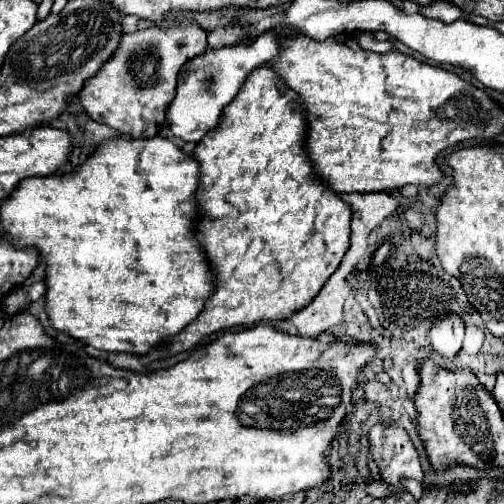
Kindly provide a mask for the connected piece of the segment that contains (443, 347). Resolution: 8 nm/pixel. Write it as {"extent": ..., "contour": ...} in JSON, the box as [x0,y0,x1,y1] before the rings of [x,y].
{"extent":[428,313,464,359],"contour":[[[456,313],[438,317],[438,321],[428,331],[432,347],[448,359],[454,359],[462,347],[464,339],[464,321]]]}

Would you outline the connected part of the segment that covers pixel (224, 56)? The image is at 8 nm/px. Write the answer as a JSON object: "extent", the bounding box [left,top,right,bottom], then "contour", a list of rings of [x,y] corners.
{"extent":[166,31,280,143],"contour":[[[268,31],[268,33],[260,35],[252,45],[232,45],[232,47],[222,47],[222,49],[208,49],[202,57],[194,57],[194,61],[188,61],[182,67],[176,97],[166,111],[166,123],[172,131],[172,135],[182,141],[198,143],[210,129],[214,129],[224,105],[228,105],[234,99],[234,93],[238,93],[238,89],[242,87],[248,73],[254,71],[256,67],[276,59],[278,53],[280,53],[278,37],[276,37],[276,33]]]}

